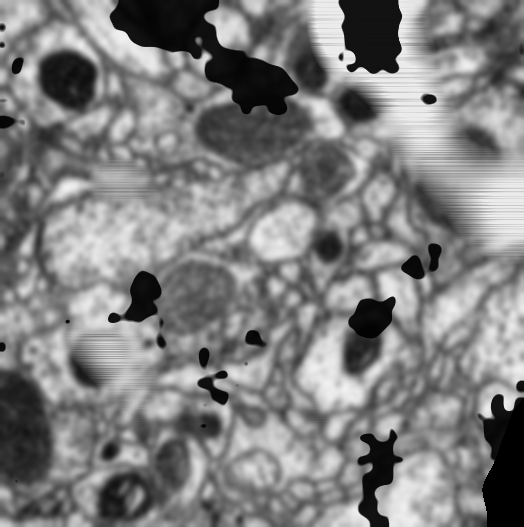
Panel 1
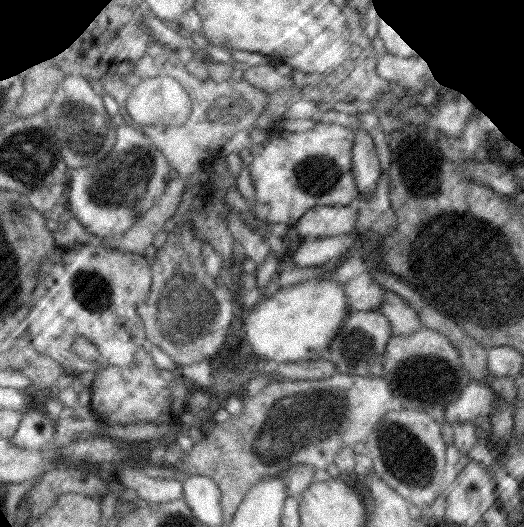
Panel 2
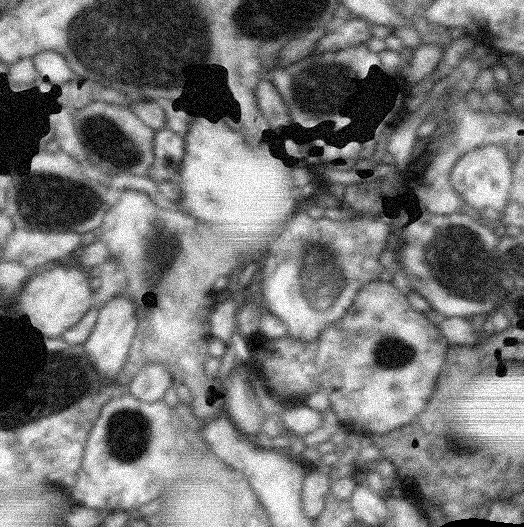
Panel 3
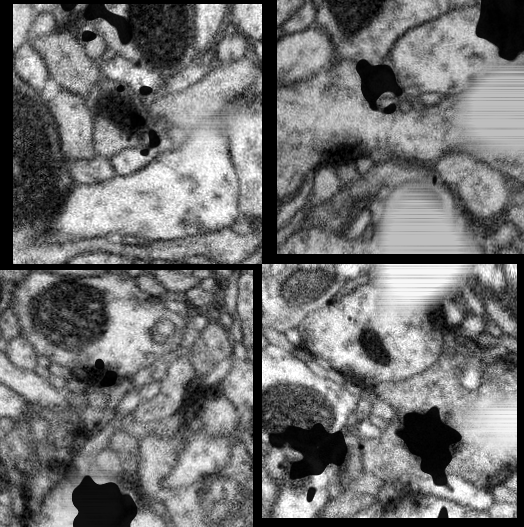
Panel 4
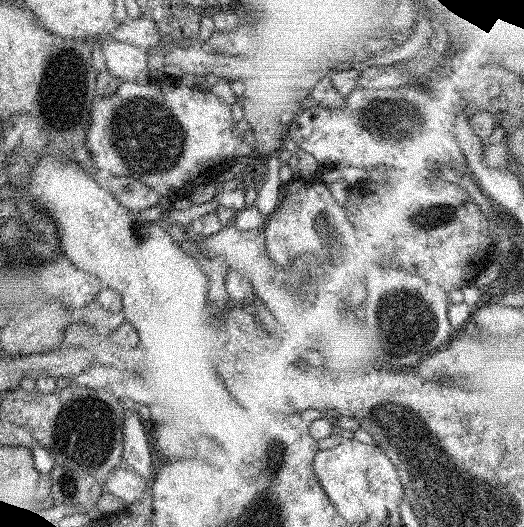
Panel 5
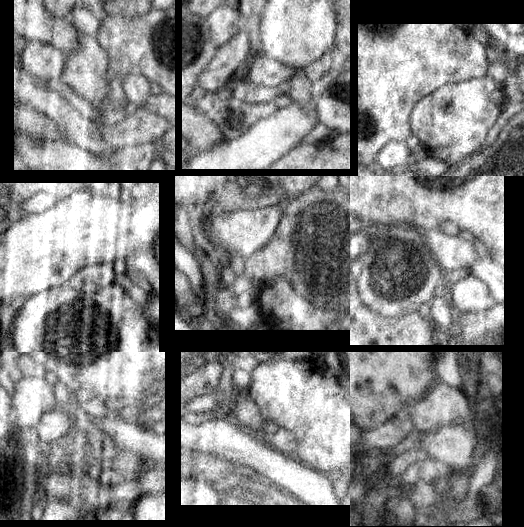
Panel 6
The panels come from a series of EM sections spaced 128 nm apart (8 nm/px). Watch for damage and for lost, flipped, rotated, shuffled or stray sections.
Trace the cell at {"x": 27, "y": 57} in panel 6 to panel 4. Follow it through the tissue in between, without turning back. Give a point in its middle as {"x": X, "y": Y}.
{"x": 31, "y": 67}

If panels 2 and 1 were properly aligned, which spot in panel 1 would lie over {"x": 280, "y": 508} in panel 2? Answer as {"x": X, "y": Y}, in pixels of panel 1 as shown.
{"x": 182, "y": 70}

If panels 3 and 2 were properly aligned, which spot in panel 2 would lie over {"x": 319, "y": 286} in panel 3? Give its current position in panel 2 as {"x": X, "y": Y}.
{"x": 173, "y": 320}

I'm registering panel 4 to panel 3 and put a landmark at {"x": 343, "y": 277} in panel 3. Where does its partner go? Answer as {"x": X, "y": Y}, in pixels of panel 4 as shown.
{"x": 285, "y": 305}

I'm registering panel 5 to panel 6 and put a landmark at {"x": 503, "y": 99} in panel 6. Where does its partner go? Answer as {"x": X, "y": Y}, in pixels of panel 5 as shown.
{"x": 394, "y": 526}

